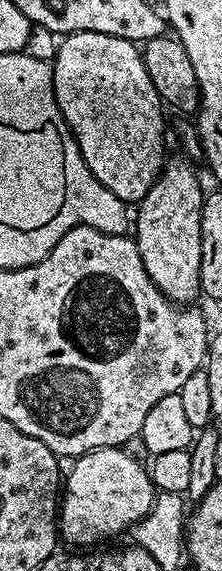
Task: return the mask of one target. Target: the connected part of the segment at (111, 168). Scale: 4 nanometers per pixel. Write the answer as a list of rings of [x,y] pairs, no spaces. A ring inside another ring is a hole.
[[[78,31],[77,33],[66,36],[66,38],[58,44],[58,51],[54,57],[53,66],[55,69],[55,76],[53,77],[55,100],[61,109],[64,121],[67,122],[67,127],[71,131],[72,137],[77,141],[79,152],[85,161],[85,165],[89,165],[93,177],[97,177],[97,181],[101,181],[101,185],[105,185],[105,189],[112,191],[122,203],[128,205],[138,204],[139,200],[145,197],[145,193],[149,193],[149,189],[159,179],[165,162],[165,154],[163,155],[163,111],[165,112],[165,104],[163,100],[159,98],[153,81],[149,81],[149,73],[143,64],[140,48],[132,43],[130,39],[109,37],[109,33]]]

